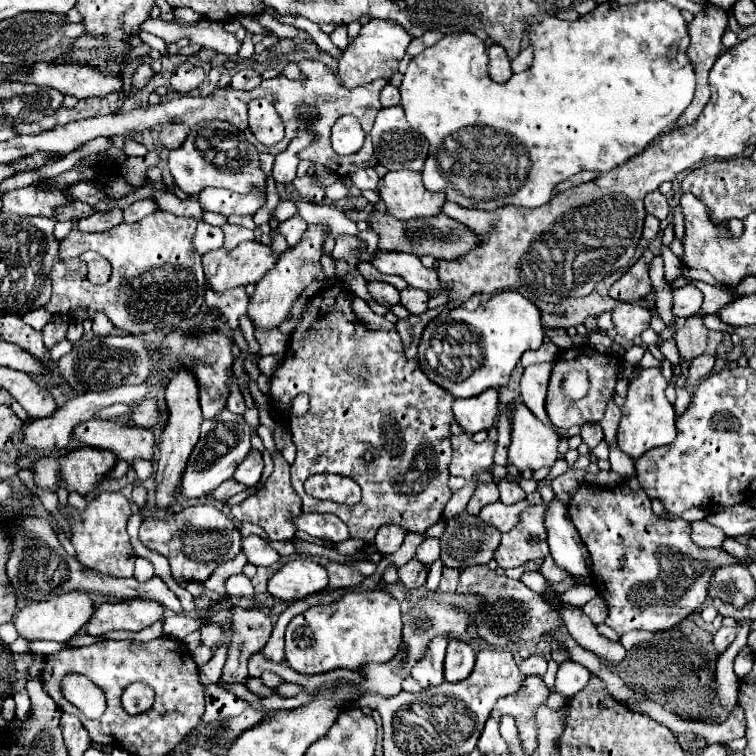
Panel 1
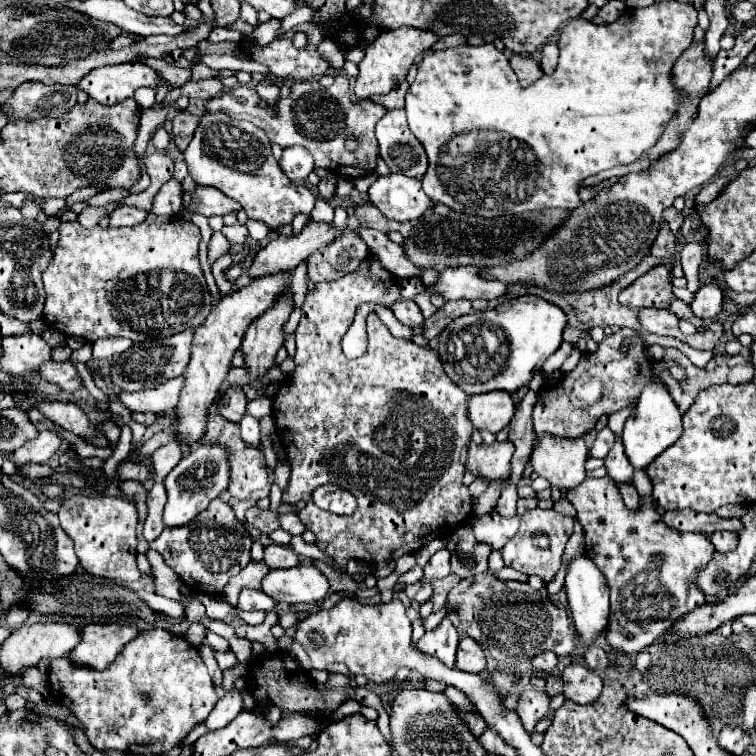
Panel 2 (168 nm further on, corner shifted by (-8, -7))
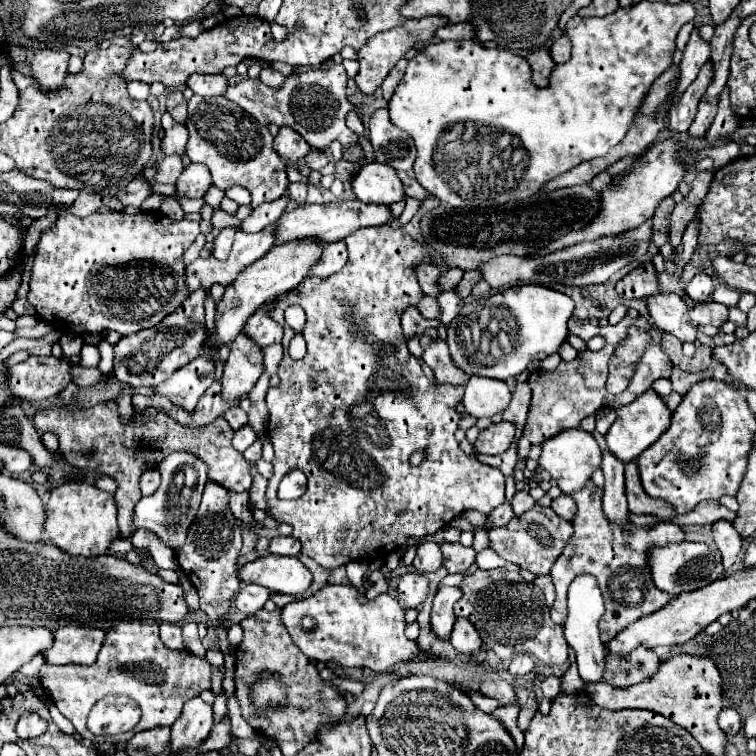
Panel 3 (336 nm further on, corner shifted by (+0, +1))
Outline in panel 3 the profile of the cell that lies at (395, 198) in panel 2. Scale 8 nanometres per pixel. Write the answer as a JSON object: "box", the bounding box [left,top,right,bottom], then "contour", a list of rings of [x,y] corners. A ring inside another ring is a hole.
{"box":[351,163,405,205],"contour":[[[365,163],[351,181],[353,193],[363,203],[391,205],[405,197],[395,169],[381,163]]]}

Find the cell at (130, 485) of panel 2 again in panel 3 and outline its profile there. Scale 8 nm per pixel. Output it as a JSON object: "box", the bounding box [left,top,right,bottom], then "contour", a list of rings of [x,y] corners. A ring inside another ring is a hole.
{"box":[33,401,251,537],"contour":[[[117,401],[99,403],[89,409],[41,409],[33,415],[33,425],[41,431],[53,431],[59,437],[59,449],[65,455],[65,461],[77,469],[95,471],[101,475],[109,475],[117,481],[115,501],[119,505],[119,529],[121,535],[129,537],[131,531],[131,511],[135,503],[141,499],[139,477],[143,471],[159,465],[173,451],[187,451],[199,457],[209,467],[209,479],[223,485],[229,491],[249,491],[251,473],[243,453],[235,451],[231,445],[233,429],[229,423],[219,417],[213,423],[201,429],[185,429],[169,415],[147,407],[143,411],[133,409],[133,417],[125,423],[119,417]]]}

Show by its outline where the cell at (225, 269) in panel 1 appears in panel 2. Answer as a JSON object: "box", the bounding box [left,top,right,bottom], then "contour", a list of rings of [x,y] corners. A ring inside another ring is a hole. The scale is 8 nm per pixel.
{"box":[247,221,335,279],"contour":[[[315,221],[309,227],[305,227],[299,235],[291,237],[279,235],[279,239],[271,241],[255,255],[251,267],[247,269],[247,277],[257,279],[281,271],[293,271],[311,253],[329,245],[333,237],[335,237],[333,225]]]}

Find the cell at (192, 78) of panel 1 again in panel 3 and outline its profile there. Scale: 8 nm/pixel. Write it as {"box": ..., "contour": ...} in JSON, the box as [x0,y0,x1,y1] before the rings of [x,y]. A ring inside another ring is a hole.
{"box":[187,75,229,97],"contour":[[[191,75],[187,81],[187,87],[193,89],[193,93],[201,97],[213,97],[213,95],[223,95],[229,87],[229,79],[225,75]]]}

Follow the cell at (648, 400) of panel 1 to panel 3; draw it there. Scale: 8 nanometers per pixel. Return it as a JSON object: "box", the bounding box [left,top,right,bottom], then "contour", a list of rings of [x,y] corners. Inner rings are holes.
{"box":[605,389,671,463],"contour":[[[649,389],[641,397],[637,397],[633,403],[617,409],[617,419],[613,421],[613,425],[605,433],[607,449],[617,459],[621,459],[623,463],[633,461],[633,459],[637,459],[647,447],[651,447],[661,437],[661,433],[669,427],[669,423],[671,423],[671,411],[661,401],[661,397],[655,395],[655,391]]]}

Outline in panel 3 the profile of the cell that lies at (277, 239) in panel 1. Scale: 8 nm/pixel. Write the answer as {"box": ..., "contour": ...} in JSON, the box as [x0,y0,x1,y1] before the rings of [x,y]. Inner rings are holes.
{"box":[287,183,307,206],"contour":[[[290,183],[287,189],[287,195],[291,201],[301,206],[307,197],[307,185],[302,183]]]}

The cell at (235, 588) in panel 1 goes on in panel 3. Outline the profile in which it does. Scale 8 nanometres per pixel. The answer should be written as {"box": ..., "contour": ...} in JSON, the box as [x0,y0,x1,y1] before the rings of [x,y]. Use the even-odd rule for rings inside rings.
{"box":[235,585,271,615],"contour":[[[243,585],[237,599],[235,599],[235,605],[243,615],[255,615],[259,609],[263,609],[269,595],[271,595],[271,591],[267,587]]]}

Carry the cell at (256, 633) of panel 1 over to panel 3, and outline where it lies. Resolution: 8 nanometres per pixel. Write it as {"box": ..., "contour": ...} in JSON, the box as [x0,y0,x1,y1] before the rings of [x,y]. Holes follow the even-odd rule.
{"box":[171,697,213,753],"contour":[[[199,697],[189,699],[181,717],[171,725],[171,753],[181,753],[191,747],[199,747],[211,733],[213,709],[201,703]]]}

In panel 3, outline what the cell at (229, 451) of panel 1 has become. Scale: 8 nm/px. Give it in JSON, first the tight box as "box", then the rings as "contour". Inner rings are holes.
{"box":[133,453,207,551],"contour":[[[171,453],[163,459],[163,463],[159,463],[157,471],[161,473],[161,485],[153,495],[141,497],[141,501],[135,505],[133,527],[135,527],[135,531],[137,529],[151,531],[169,549],[177,551],[185,543],[187,531],[197,517],[201,493],[203,493],[203,487],[207,483],[207,465],[199,463],[199,459],[195,459],[193,455]]]}

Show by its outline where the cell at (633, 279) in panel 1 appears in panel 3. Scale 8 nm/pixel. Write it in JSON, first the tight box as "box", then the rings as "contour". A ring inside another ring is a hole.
{"box":[617,261,661,299],"contour":[[[651,261],[641,263],[637,269],[627,273],[619,283],[617,283],[617,293],[625,299],[645,299],[655,293],[659,293],[661,285],[657,279],[657,271]]]}

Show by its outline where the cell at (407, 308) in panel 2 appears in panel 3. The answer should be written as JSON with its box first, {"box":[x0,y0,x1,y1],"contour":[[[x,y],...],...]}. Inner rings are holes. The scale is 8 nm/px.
{"box":[401,307,441,339],"contour":[[[409,307],[405,313],[403,313],[403,319],[401,319],[401,325],[403,325],[403,333],[407,339],[411,337],[421,337],[427,329],[437,329],[441,325],[441,321],[437,319],[425,319],[417,307]]]}

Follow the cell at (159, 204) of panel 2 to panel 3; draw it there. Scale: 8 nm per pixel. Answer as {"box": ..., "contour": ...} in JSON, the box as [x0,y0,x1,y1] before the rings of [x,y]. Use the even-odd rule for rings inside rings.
{"box":[155,153,183,183],"contour":[[[173,153],[157,165],[155,179],[157,179],[157,183],[175,183],[177,177],[181,175],[181,171],[183,171],[183,161],[177,153]]]}

